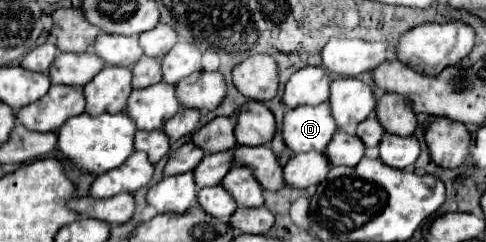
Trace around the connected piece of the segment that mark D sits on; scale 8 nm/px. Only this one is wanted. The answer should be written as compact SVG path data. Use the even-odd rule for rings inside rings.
M330 103L300 105L288 109L282 123L284 143L294 151L324 151L338 131L336 121L330 113Z

